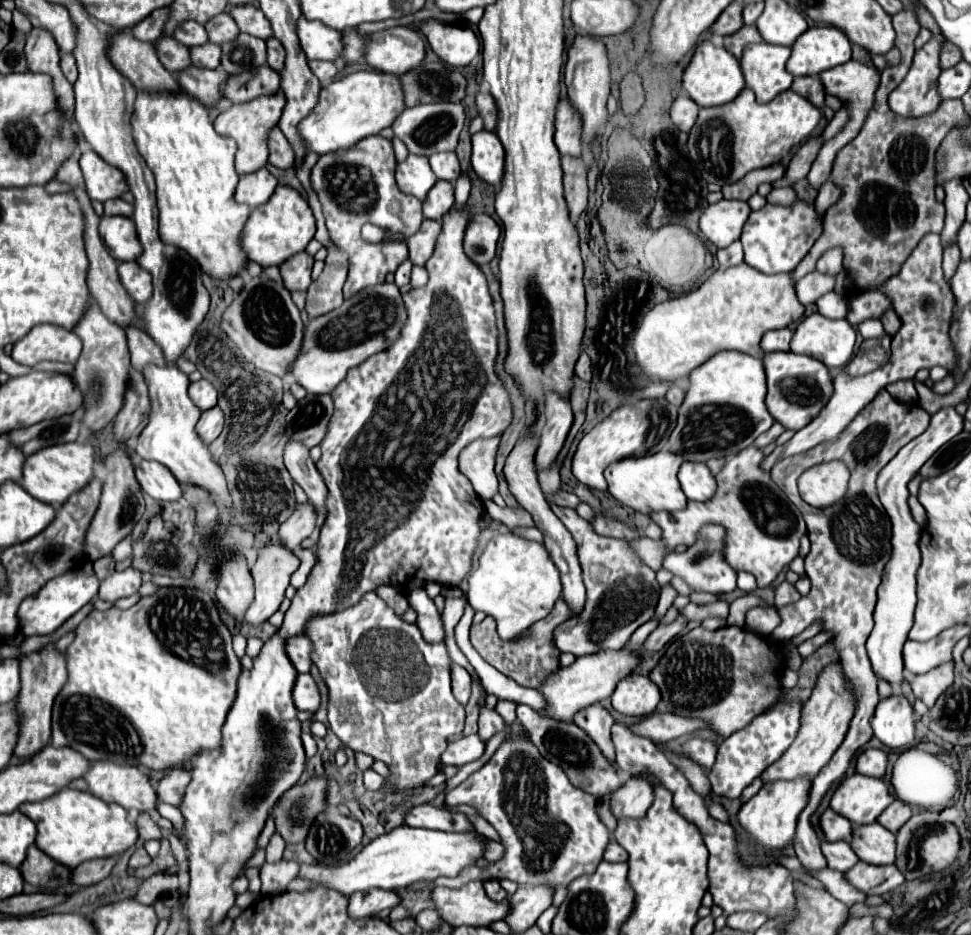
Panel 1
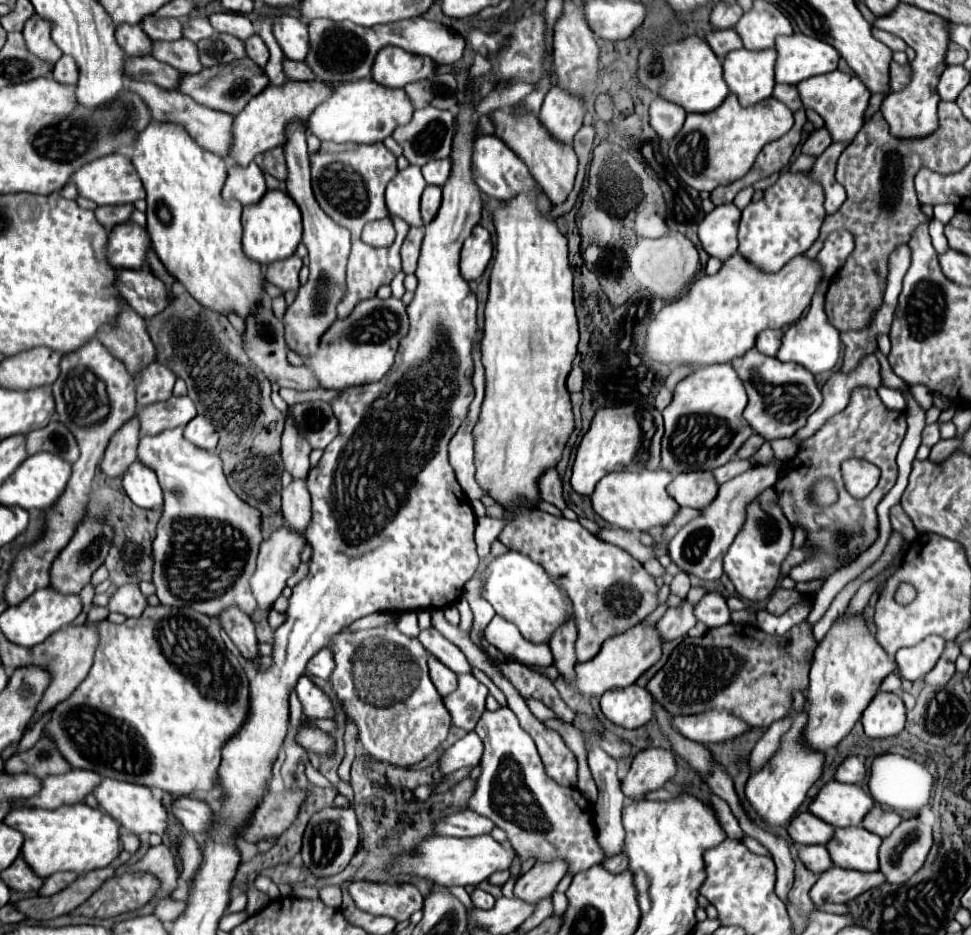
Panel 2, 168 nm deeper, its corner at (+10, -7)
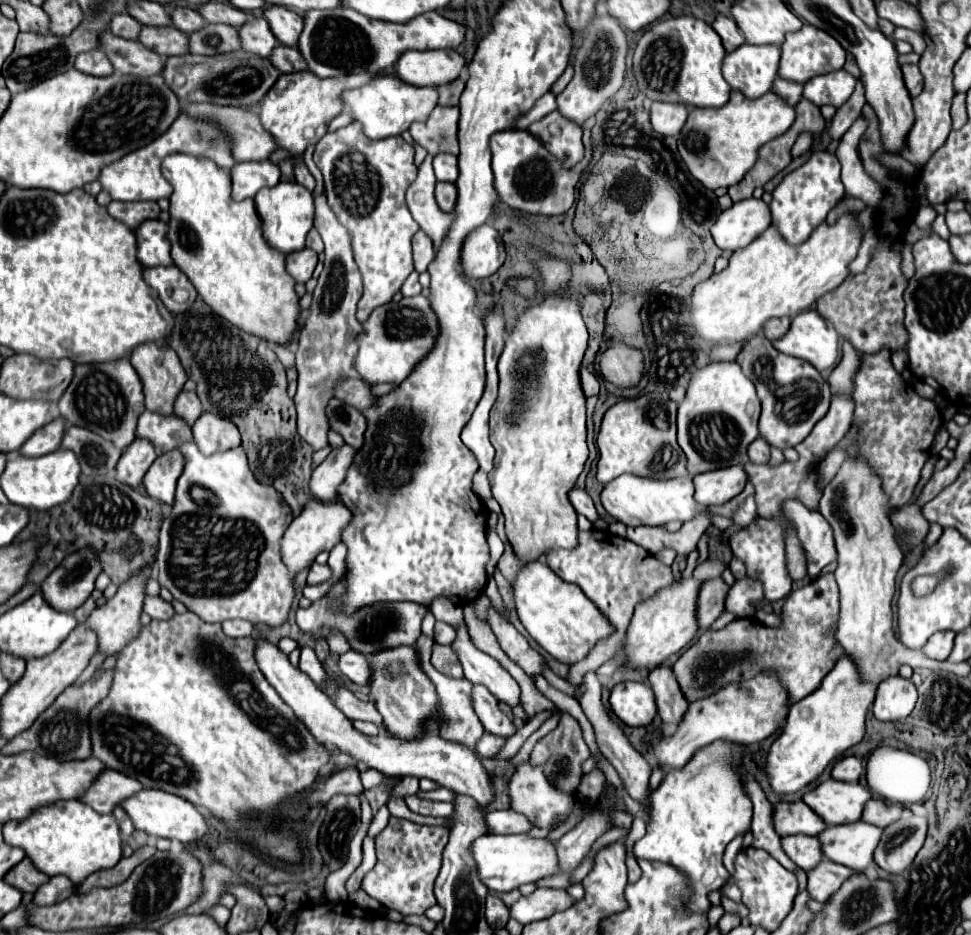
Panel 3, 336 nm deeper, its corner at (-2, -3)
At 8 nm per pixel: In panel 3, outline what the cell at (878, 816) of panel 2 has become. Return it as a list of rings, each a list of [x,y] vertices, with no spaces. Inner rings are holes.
[[[870,799],[868,805],[864,805],[864,811],[862,811],[862,819],[870,825],[876,825],[880,829],[888,827],[890,823],[894,823],[896,819],[900,819],[904,807],[902,805],[896,805],[896,803],[888,803],[888,801],[882,801],[882,799]]]

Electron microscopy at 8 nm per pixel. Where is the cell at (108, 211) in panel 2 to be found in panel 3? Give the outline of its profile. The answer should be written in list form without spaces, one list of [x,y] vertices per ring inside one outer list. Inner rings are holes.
[[[110,201],[108,205],[108,213],[126,223],[130,229],[136,231],[136,227],[140,227],[140,223],[148,221],[148,219],[158,219],[160,215],[160,207],[156,201],[138,201],[138,203],[122,203],[122,201]]]

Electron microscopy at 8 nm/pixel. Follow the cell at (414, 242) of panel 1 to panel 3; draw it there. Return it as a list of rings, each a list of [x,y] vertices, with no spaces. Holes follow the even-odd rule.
[[[418,231],[414,235],[414,239],[412,239],[412,251],[414,251],[414,269],[418,273],[426,271],[426,267],[434,259],[434,247],[432,247],[432,241],[428,239],[428,235],[424,231]]]

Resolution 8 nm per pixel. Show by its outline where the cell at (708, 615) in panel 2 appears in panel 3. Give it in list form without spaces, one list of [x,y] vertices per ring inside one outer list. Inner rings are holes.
[[[744,577],[738,579],[726,599],[726,611],[736,613],[738,617],[754,617],[756,605],[764,601],[764,589],[759,580]]]

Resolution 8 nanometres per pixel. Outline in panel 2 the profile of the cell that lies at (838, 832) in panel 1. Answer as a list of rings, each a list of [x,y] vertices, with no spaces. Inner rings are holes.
[[[800,813],[792,819],[788,833],[800,845],[828,845],[828,839],[834,835],[834,827],[812,813]]]

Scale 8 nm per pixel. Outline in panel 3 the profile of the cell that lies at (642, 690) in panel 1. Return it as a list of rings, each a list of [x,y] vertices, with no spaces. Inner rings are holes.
[[[618,683],[608,701],[614,715],[628,727],[646,727],[656,715],[654,693],[644,683]]]

